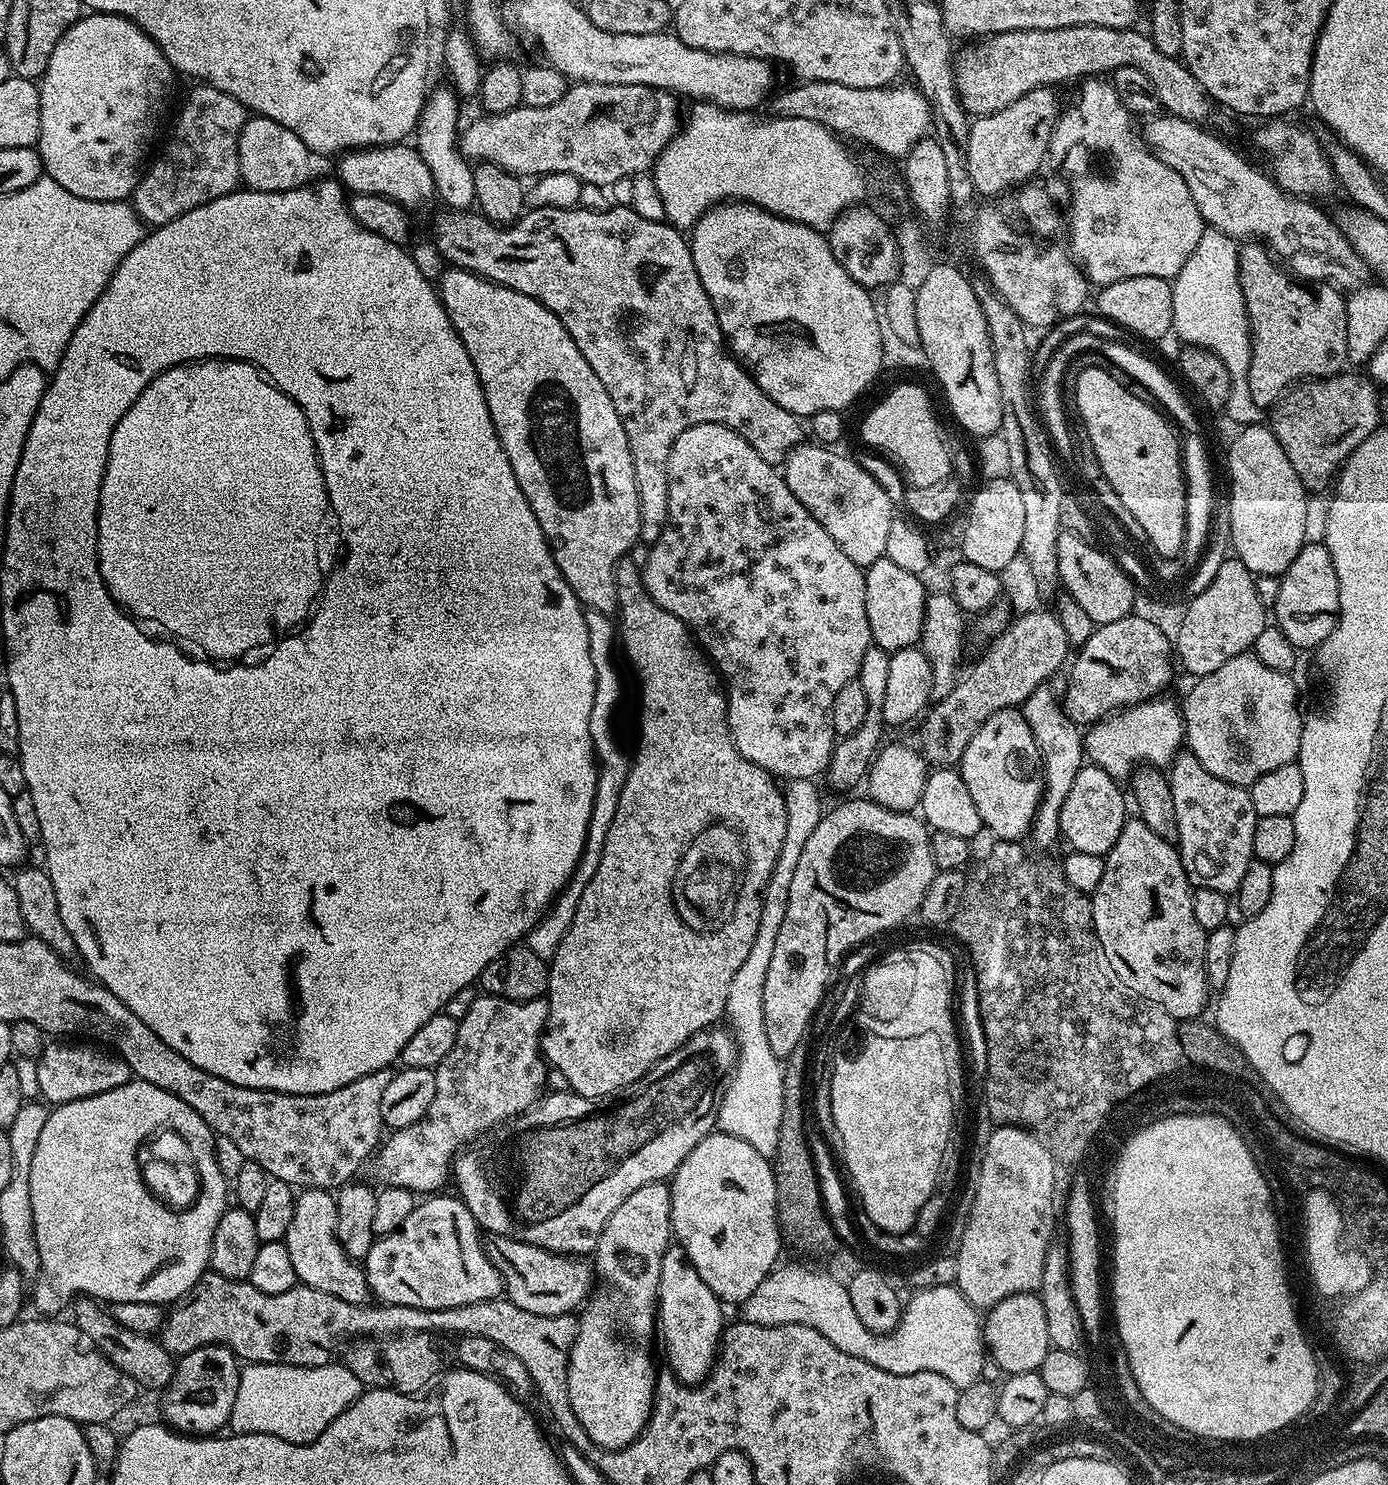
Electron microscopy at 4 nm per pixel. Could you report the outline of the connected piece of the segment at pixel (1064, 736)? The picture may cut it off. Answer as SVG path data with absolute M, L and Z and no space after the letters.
M1037 694L1031 696L1022 706L1022 711L1030 730L1034 734L1036 750L1040 753L1040 764L1044 777L1044 792L1040 795L1040 804L1032 818L1030 840L1040 848L1052 848L1056 840L1061 839L1060 815L1066 802L1066 794L1070 794L1070 786L1074 786L1074 778L1078 778L1078 770L1086 763L1084 737L1081 725L1075 724L1066 713L1064 705L1052 696Z

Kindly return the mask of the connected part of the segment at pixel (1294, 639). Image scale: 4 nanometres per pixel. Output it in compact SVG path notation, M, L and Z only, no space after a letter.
M1322 542L1305 543L1304 549L1290 562L1280 577L1278 602L1274 609L1274 624L1286 634L1297 650L1319 649L1321 642L1336 629L1340 620L1340 599L1338 598L1338 574L1330 558L1328 548Z

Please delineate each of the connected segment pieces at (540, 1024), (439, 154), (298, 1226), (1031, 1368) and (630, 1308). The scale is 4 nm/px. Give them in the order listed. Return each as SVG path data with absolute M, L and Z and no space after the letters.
M477 995L474 1006L470 1006L470 1010L459 1020L454 1050L450 1050L450 1054L446 1054L446 1058L442 1058L434 1070L436 1089L430 1110L426 1110L426 1114L414 1122L414 1126L395 1129L389 1135L392 1137L389 1140L387 1137L375 1153L376 1172L384 1179L385 1185L402 1186L417 1194L439 1193L447 1180L449 1183L453 1163L461 1149L496 1125L520 1116L545 1095L544 1083L548 1080L549 1069L540 1051L540 1033L544 1030L547 1017L548 1002L544 998L523 1001Z
M449 85L436 87L429 93L425 99L423 112L416 121L414 136L416 132L416 141L414 146L426 166L430 167L431 177L434 178L436 196L438 200L442 200L444 206L451 211L467 211L475 205L476 195L474 194L474 174L473 165L467 160L467 157L460 151L458 147L459 130L458 120L460 118L460 98L456 90Z
M305 1188L296 1192L294 1219L282 1243L286 1250L290 1250L294 1274L303 1287L326 1290L326 1294L334 1294L334 1298L342 1298L342 1302L367 1305L370 1300L368 1279L363 1267L349 1256L340 1243L336 1236L337 1226L336 1196L326 1188Z
M1023 1292L1014 1294L1010 1298L1002 1298L1002 1302L987 1309L982 1327L987 1351L991 1359L1000 1367L1001 1373L1034 1372L1039 1369L1042 1358L1046 1358L1050 1345L1046 1310L1042 1306L1039 1295Z
M667 1183L647 1184L642 1190L634 1190L606 1222L596 1237L594 1268L604 1275L609 1284L601 1296L593 1295L583 1305L578 1316L576 1341L568 1351L568 1397L570 1406L593 1445L600 1450L625 1448L640 1437L640 1431L648 1424L654 1403L658 1368L640 1348L616 1337L616 1328L629 1332L636 1340L644 1340L658 1324L658 1282L662 1270L662 1258L670 1246L668 1231L674 1228L674 1192Z

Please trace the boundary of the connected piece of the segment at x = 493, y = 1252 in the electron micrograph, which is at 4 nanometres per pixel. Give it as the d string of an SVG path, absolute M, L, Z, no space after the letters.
M492 1236L487 1241L486 1251L488 1259L499 1270L500 1276L504 1280L504 1292L507 1299L512 1300L514 1306L522 1306L522 1310L530 1310L530 1314L566 1316L575 1313L589 1299L590 1293L593 1291L593 1289L591 1290L592 1276L594 1277L593 1265L589 1261L587 1264L584 1261L587 1259L581 1258L579 1255L551 1252L533 1244L524 1244L521 1240L511 1240L509 1236Z

